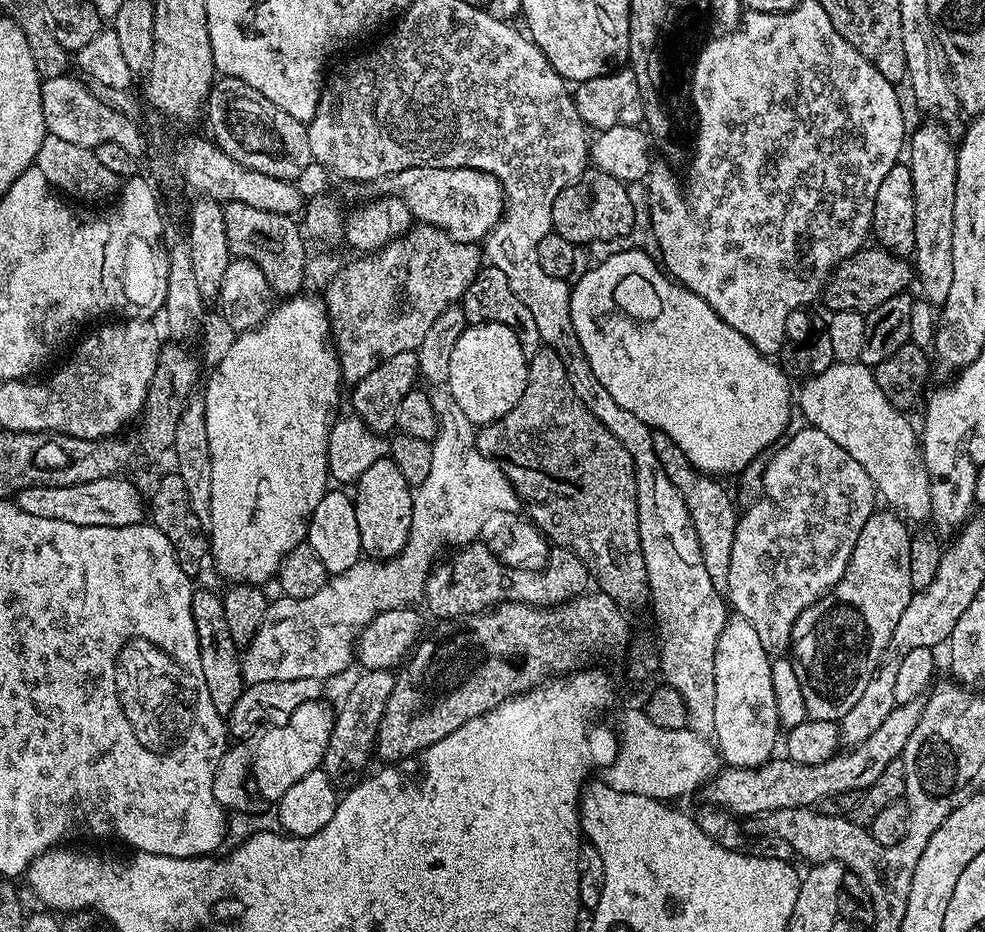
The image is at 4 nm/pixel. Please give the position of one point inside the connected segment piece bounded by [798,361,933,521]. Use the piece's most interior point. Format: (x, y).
(845, 402)

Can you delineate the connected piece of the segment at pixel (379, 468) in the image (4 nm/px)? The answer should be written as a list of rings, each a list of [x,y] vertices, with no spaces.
[[[383,458],[367,467],[355,482],[354,489],[361,553],[373,560],[388,560],[406,546],[412,521],[413,485],[402,478],[402,470],[394,466],[391,458]]]

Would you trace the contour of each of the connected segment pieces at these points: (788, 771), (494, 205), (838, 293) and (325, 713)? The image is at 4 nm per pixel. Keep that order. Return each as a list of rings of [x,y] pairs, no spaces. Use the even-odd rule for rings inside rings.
[[[923,699],[897,704],[894,710],[890,710],[886,722],[882,722],[882,726],[878,726],[878,730],[874,730],[866,742],[853,744],[826,762],[818,762],[814,766],[787,758],[771,758],[756,768],[725,767],[704,785],[703,795],[708,795],[705,796],[707,803],[726,808],[737,817],[755,818],[779,808],[816,806],[827,796],[842,794],[843,791],[863,793],[865,788],[878,782],[882,770],[886,770],[890,762],[903,757],[906,742],[910,742],[910,734],[914,734],[914,726],[918,726],[923,709]]]
[[[403,168],[401,172],[391,173],[386,183],[387,191],[397,196],[419,223],[432,224],[442,229],[451,240],[464,244],[483,241],[502,219],[506,207],[504,188],[490,174],[479,172],[476,168]]]
[[[865,246],[850,258],[842,261],[828,277],[822,293],[823,303],[829,304],[832,312],[873,312],[882,302],[898,294],[908,292],[914,284],[914,268],[903,256],[894,256],[879,246]]]
[[[311,700],[298,706],[298,710],[290,714],[286,723],[265,727],[265,732],[251,741],[252,757],[249,760],[246,749],[229,747],[214,776],[214,796],[218,798],[218,802],[225,810],[247,810],[248,764],[252,767],[252,780],[256,783],[257,794],[264,800],[279,802],[282,794],[286,794],[286,790],[290,790],[290,786],[294,786],[298,778],[306,778],[306,774],[323,765],[333,719],[334,712],[331,707],[328,709],[320,700]]]

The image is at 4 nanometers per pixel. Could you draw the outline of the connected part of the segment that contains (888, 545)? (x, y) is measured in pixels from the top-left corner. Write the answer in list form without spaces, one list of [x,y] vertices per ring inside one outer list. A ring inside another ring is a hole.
[[[884,511],[888,512],[873,512],[866,526],[862,528],[862,534],[858,536],[858,542],[840,581],[806,610],[802,610],[802,614],[796,619],[792,631],[794,639],[790,645],[790,659],[797,672],[809,717],[839,718],[858,703],[858,698],[862,698],[862,693],[866,690],[866,682],[870,682],[894,634],[894,626],[898,626],[898,618],[902,618],[902,610],[906,610],[912,597],[910,546],[913,533],[895,511]]]

